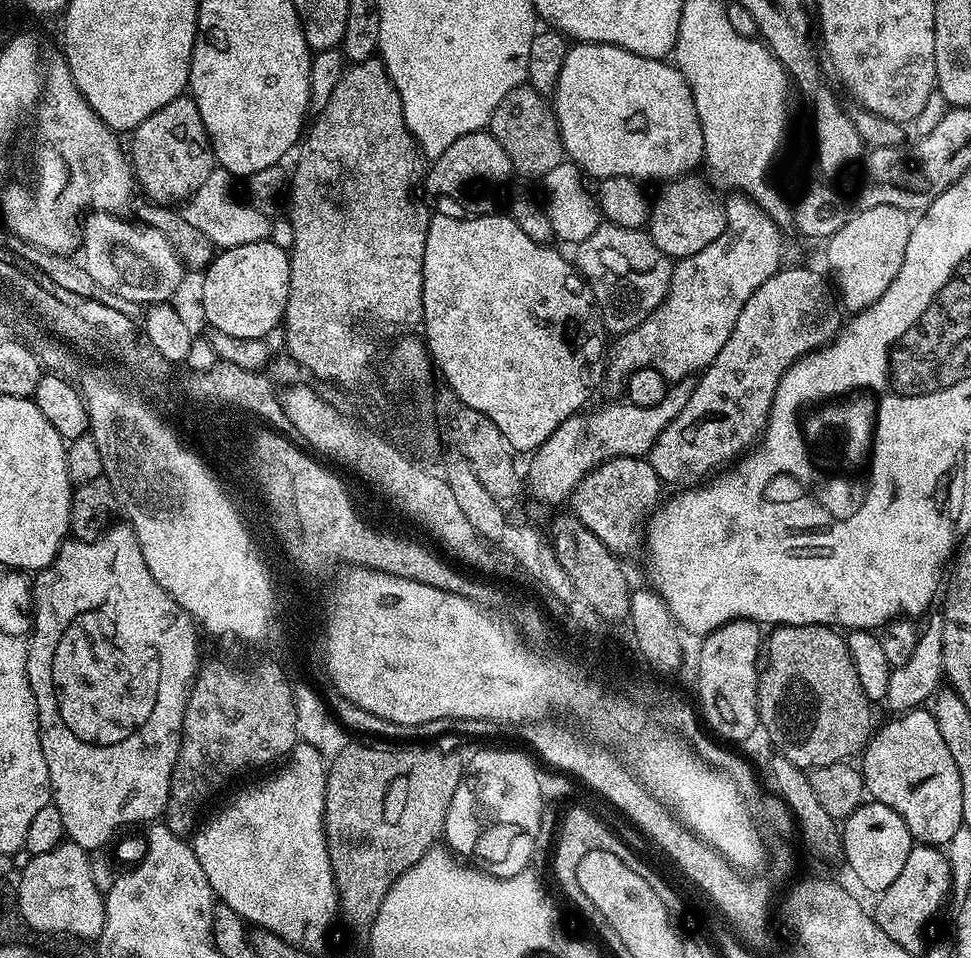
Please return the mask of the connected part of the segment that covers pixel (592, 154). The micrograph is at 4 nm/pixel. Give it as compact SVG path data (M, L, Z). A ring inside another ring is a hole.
M573 43L566 54L566 62L562 62L562 74L558 74L558 82L554 93L554 111L556 113L556 121L560 127L560 133L562 134L562 142L564 143L567 159L571 163L577 164L581 172L589 177L631 176L633 180L641 182L647 182L647 180L667 182L676 179L677 176L687 176L693 170L699 169L696 167L701 167L704 159L702 126L698 122L698 110L694 106L694 98L692 97L690 86L684 80L679 68L664 60L642 58L630 50L622 50L618 46L610 46L609 44Z

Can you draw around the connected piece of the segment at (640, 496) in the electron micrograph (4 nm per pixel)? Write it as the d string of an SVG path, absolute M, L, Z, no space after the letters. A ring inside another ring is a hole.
M614 457L602 461L577 484L570 499L571 515L577 516L618 558L641 551L648 517L660 507L662 482L647 458Z

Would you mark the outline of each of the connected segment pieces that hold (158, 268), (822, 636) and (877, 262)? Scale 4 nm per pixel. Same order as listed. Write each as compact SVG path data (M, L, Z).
M92 212L82 224L82 253L84 260L82 266L110 294L119 294L129 302L138 302L145 306L163 304L171 301L172 295L180 288L184 280L186 267L181 260L176 248L156 228L145 227L144 224L133 222L131 219L110 212Z
M781 624L769 632L772 633L766 636L766 659L758 687L760 722L770 734L775 751L805 770L839 764L852 758L855 752L863 753L874 731L874 704L866 698L862 682L858 682L858 670L854 670L847 639L827 624Z
M894 206L860 208L857 213L857 216L856 213L849 215L844 225L826 240L831 279L839 303L848 314L874 306L874 302L892 286L894 274L902 270L902 258L906 258L906 242L910 242L913 225L909 213Z

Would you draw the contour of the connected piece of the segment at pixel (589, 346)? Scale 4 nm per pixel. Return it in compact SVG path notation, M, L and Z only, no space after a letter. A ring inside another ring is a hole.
M511 215L504 216L472 216L469 220L459 220L456 216L435 216L428 221L426 234L426 258L424 259L424 318L422 321L423 335L429 353L434 357L435 367L440 368L443 383L452 387L458 400L474 410L481 411L498 426L505 435L506 442L517 453L533 453L542 446L560 423L581 411L591 398L592 391L606 380L606 333L600 322L600 314L596 307L596 299L588 288L588 283L580 275L575 263L568 260L560 252L555 252L548 244L534 242L513 222Z

